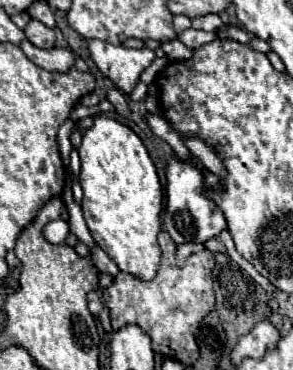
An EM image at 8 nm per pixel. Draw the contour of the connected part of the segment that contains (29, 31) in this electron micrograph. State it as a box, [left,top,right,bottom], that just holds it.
[25,19,55,49]

